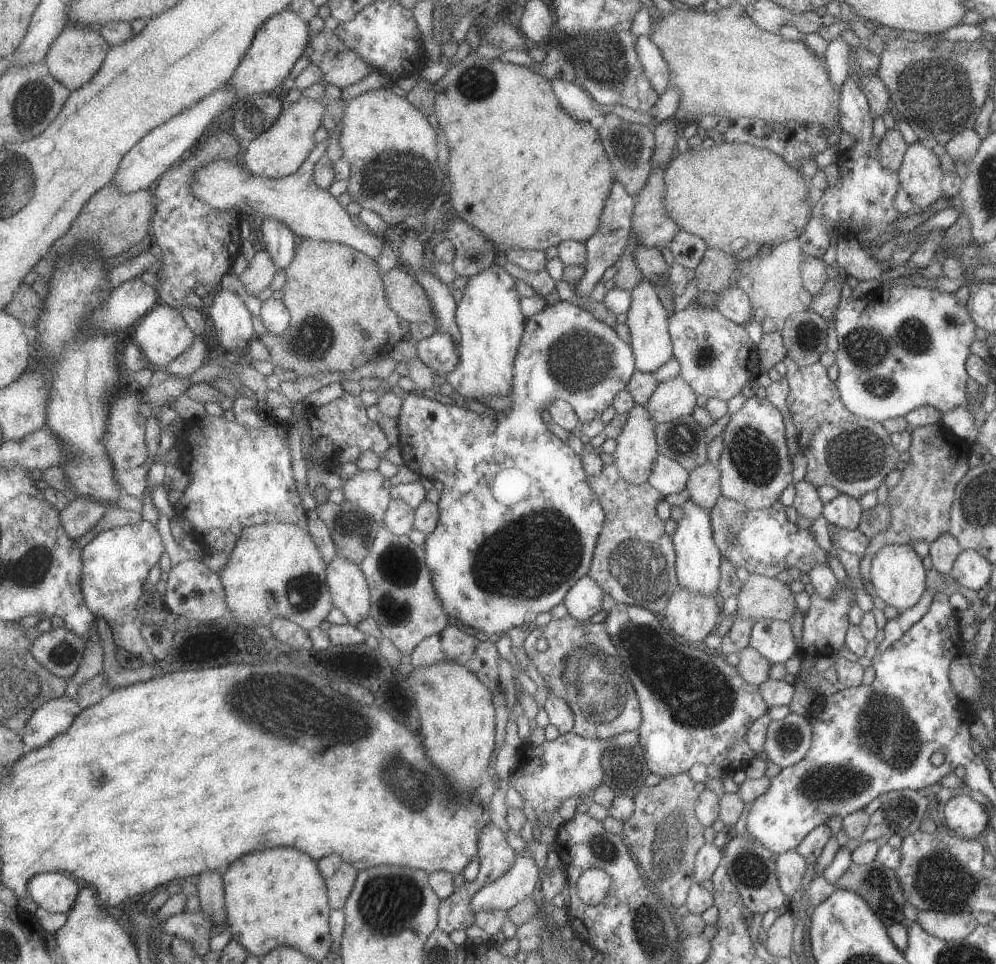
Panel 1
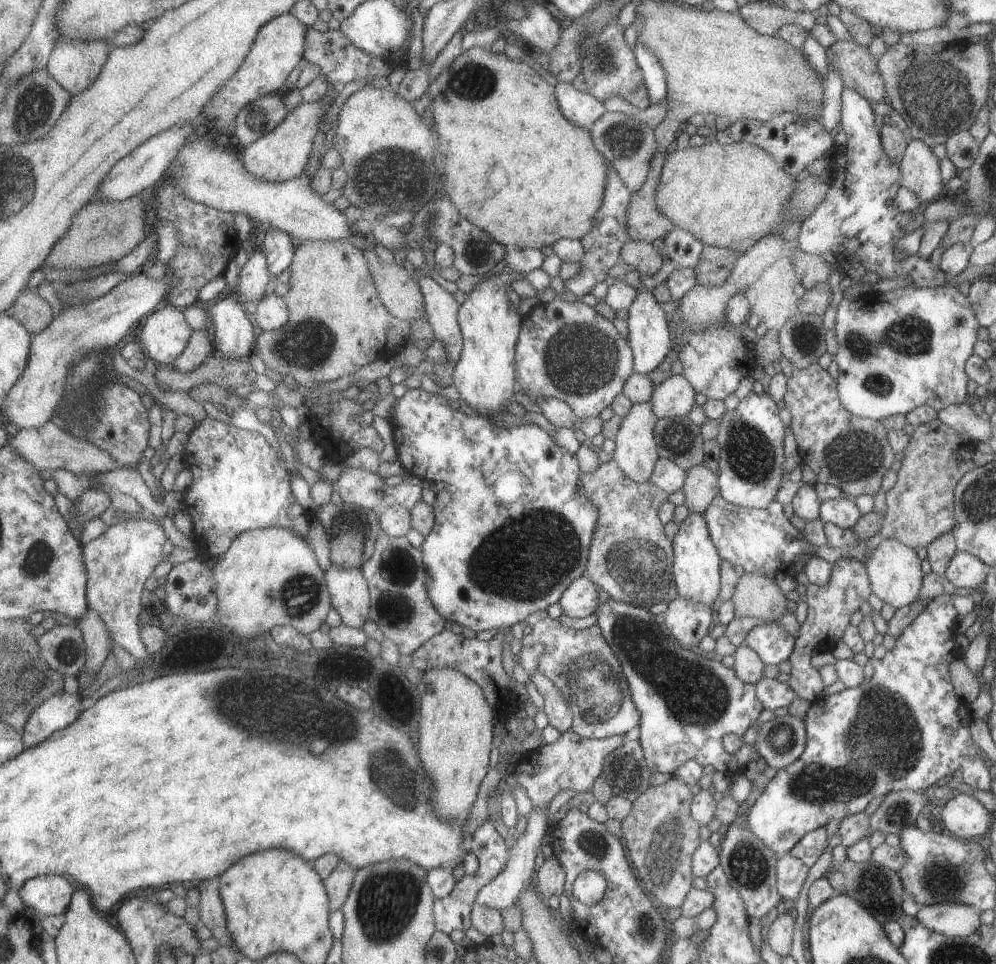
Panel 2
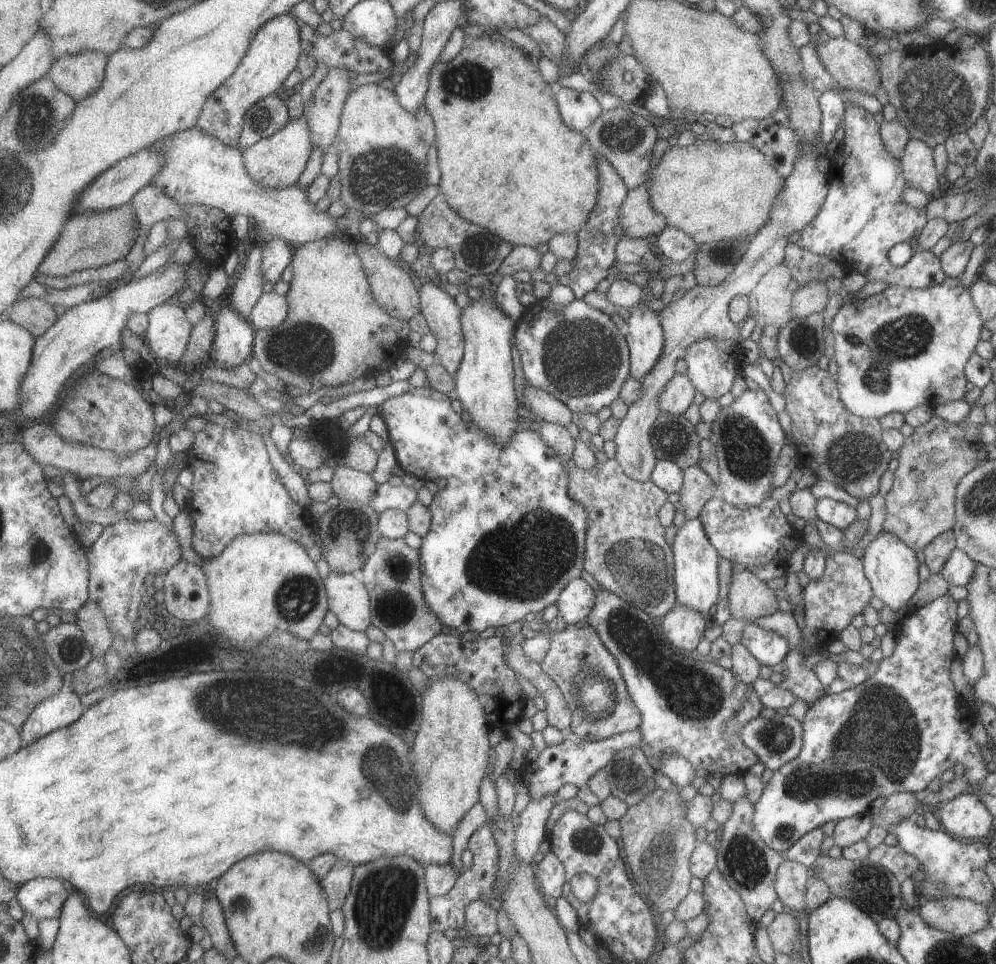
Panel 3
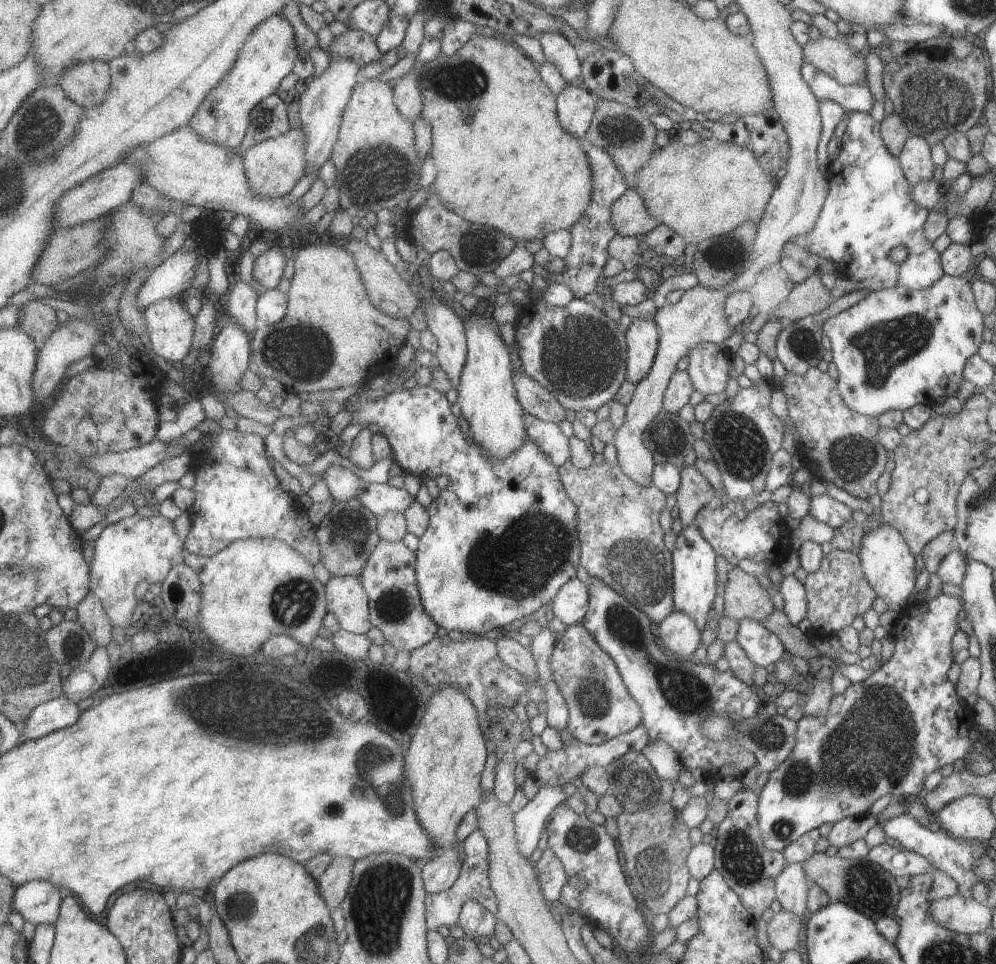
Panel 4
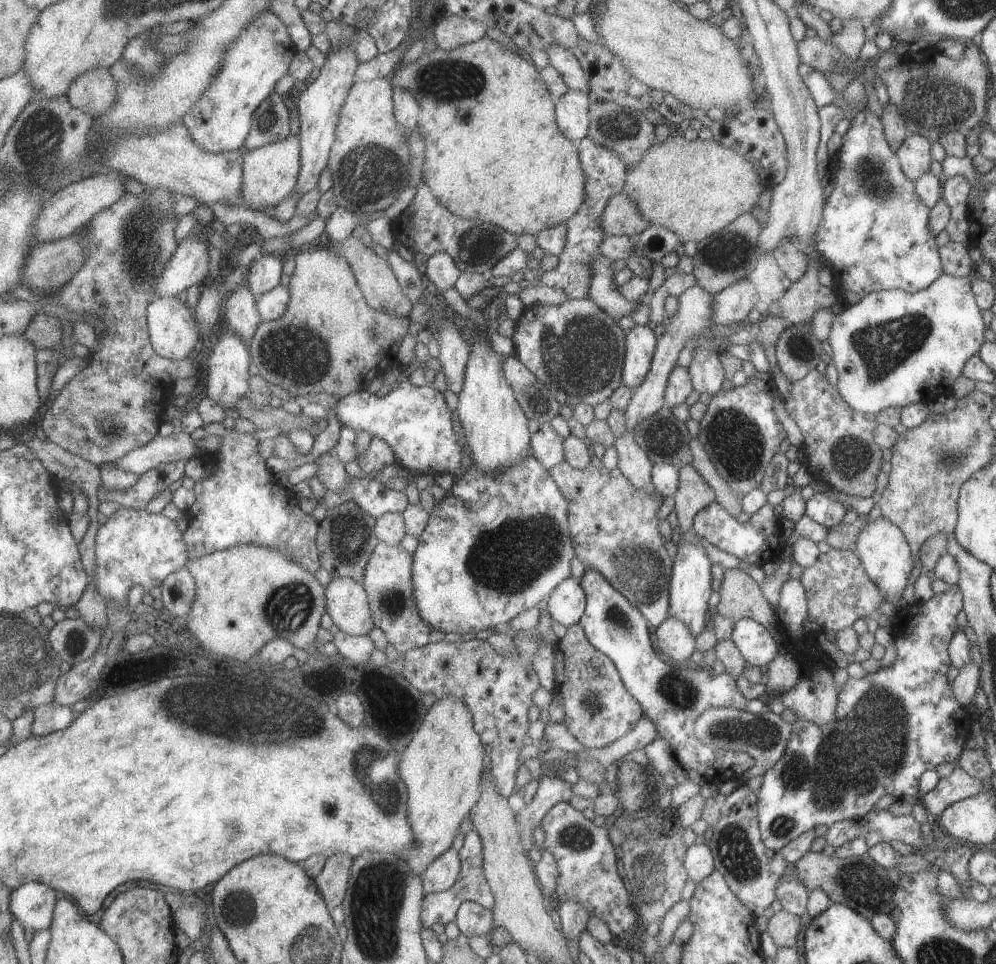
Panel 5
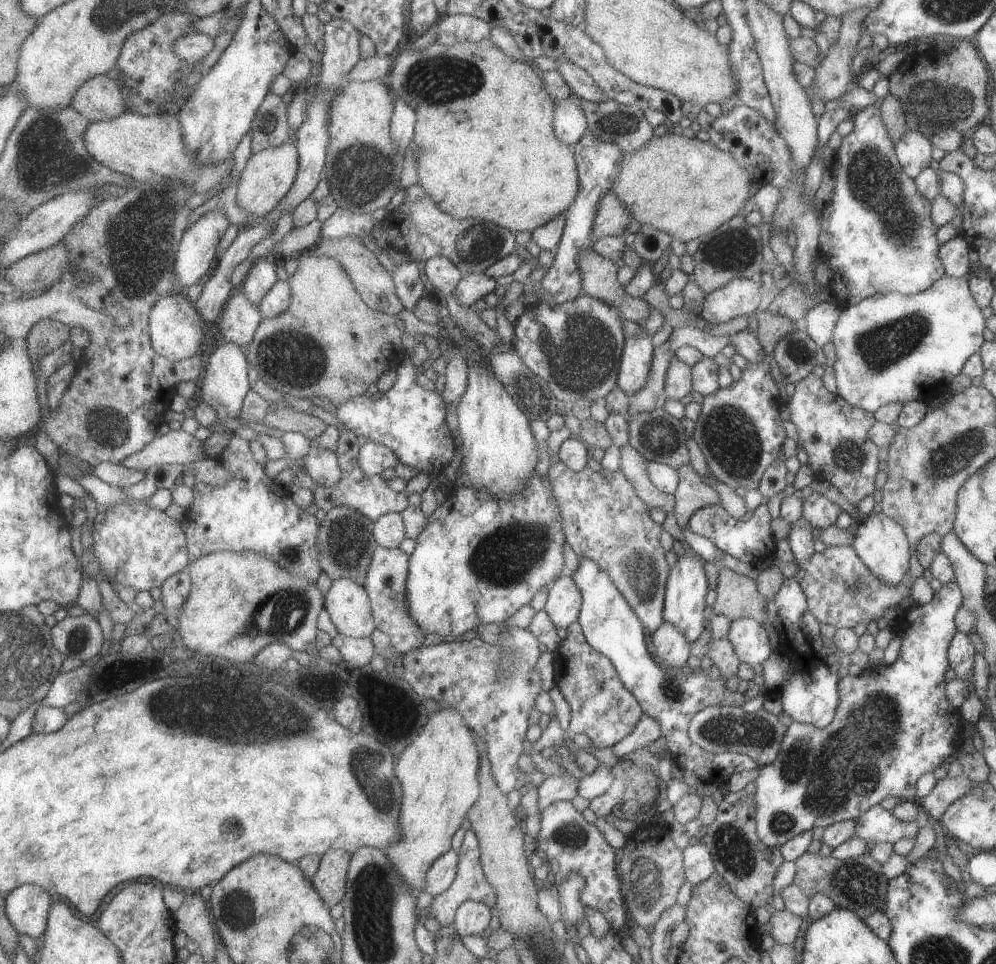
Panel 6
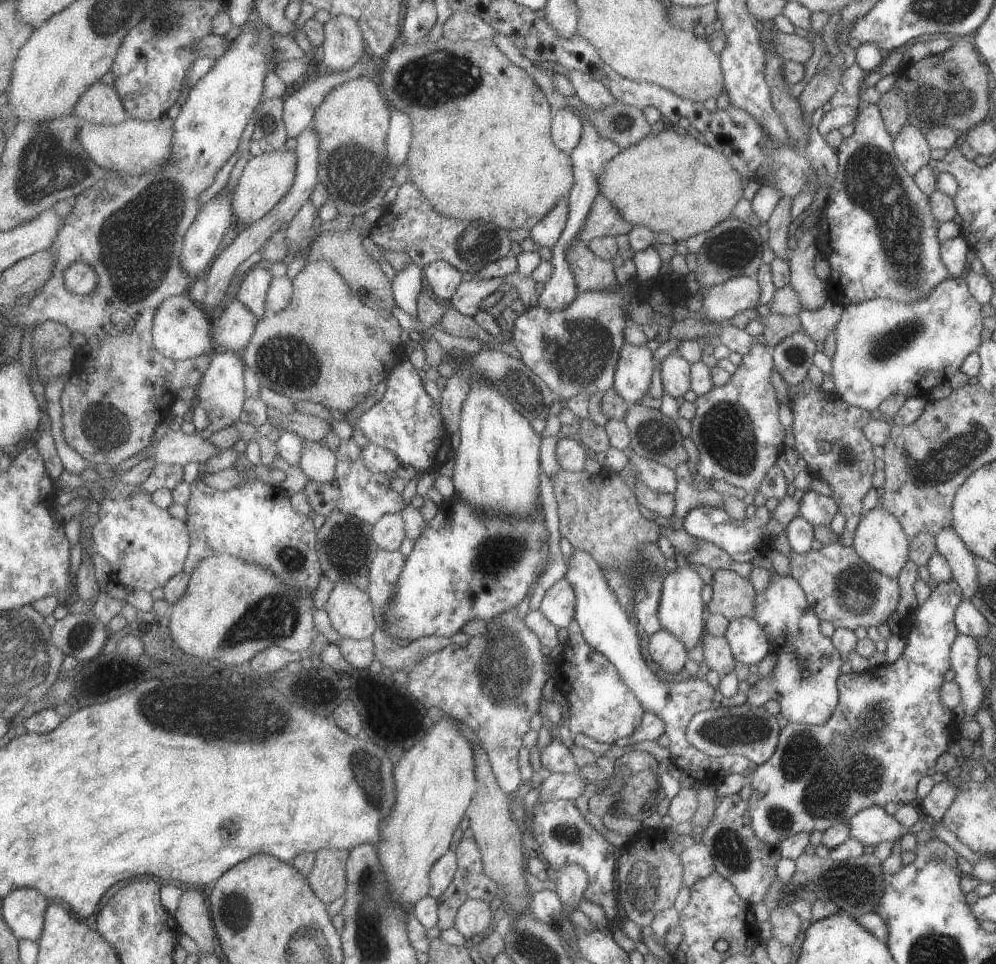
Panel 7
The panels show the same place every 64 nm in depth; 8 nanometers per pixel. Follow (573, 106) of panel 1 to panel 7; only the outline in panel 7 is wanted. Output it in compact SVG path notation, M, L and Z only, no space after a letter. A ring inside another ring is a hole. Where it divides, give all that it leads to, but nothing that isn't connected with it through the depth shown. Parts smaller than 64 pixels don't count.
M567 106L554 115L552 137L563 152L571 154L579 146L581 131L581 121L573 108Z

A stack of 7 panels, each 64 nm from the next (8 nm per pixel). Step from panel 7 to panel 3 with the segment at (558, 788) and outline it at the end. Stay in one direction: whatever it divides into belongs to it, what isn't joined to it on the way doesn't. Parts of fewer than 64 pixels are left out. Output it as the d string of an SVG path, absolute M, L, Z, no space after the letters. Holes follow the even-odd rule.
M549 793L540 799L531 799L529 804L519 813L516 826L516 855L520 861L533 863L539 846L549 839L547 820L557 802L555 793Z

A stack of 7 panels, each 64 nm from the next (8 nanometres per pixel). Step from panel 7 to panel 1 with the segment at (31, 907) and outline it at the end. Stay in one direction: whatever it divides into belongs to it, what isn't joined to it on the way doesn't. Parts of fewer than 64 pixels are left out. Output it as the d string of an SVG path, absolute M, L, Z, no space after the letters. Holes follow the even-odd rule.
M41 873L28 882L28 894L38 907L52 913L65 913L73 908L81 886L65 874Z

